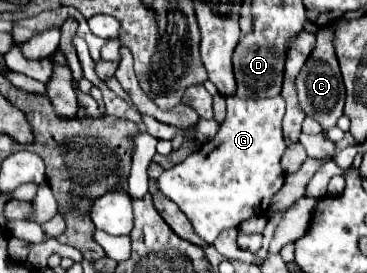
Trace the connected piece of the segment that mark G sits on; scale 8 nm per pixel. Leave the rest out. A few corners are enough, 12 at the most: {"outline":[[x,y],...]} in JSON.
{"outline":[[228,96],[159,191],[214,242],[285,180],[284,98]]}

